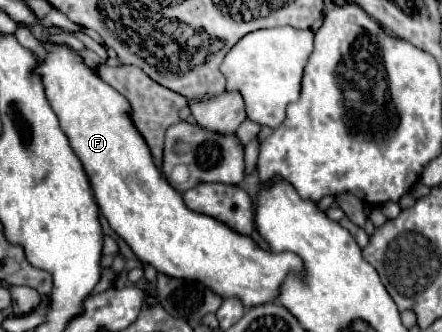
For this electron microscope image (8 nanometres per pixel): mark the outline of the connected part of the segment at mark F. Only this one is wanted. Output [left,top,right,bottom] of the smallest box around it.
[34,41,302,307]

